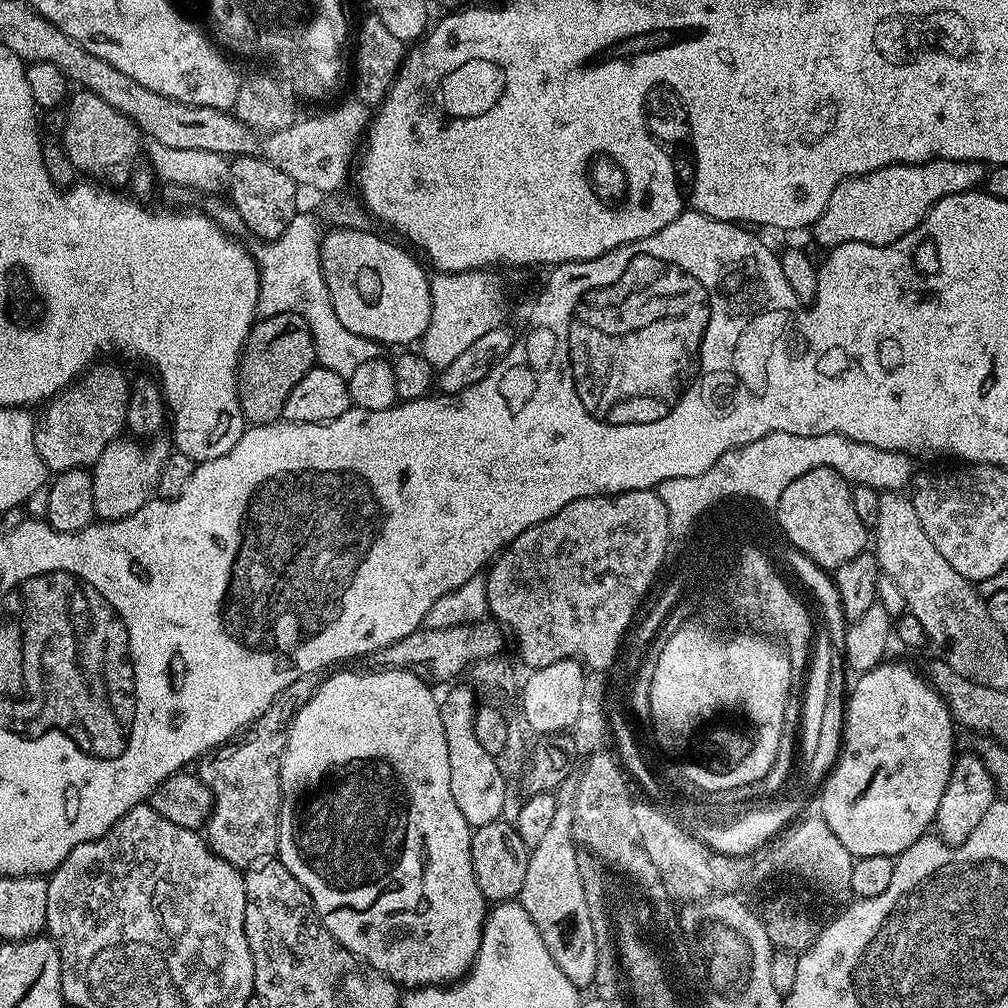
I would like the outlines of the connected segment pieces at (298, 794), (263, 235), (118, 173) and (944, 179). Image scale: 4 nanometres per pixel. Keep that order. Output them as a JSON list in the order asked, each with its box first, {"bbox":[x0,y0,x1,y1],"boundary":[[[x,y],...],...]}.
[{"bbox":[278,667,490,990],"boundary":[[[381,667],[379,670],[376,670],[380,672],[340,671],[344,670],[333,671],[331,673],[333,676],[321,683],[320,687],[316,689],[316,693],[301,706],[296,717],[288,725],[288,741],[286,742],[284,757],[280,763],[280,837],[278,838],[278,859],[286,866],[286,870],[290,870],[290,874],[294,874],[294,878],[298,878],[298,882],[302,882],[302,886],[310,894],[312,905],[316,908],[316,915],[324,923],[326,930],[330,930],[330,934],[335,940],[343,948],[353,952],[359,960],[363,960],[371,968],[387,976],[397,986],[403,986],[408,990],[427,988],[429,986],[451,985],[453,982],[467,976],[468,969],[472,967],[472,963],[476,960],[480,943],[484,937],[484,923],[488,919],[490,904],[489,901],[484,899],[482,890],[478,886],[478,878],[474,878],[474,866],[470,862],[470,842],[472,841],[473,828],[468,825],[466,818],[462,818],[462,810],[458,810],[458,802],[454,802],[454,794],[450,794],[450,754],[446,754],[446,730],[442,730],[440,700],[438,696],[435,696],[428,689],[431,687],[425,681],[415,676],[412,672],[402,671],[401,668]]]},{"bbox":[226,154,298,242],"boundary":[[[259,154],[237,156],[231,161],[226,192],[231,204],[240,212],[245,229],[249,233],[252,231],[260,242],[278,239],[298,211],[298,185],[286,173],[278,170],[278,166],[274,166]]]},{"bbox":[62,90,142,186],"boundary":[[[76,90],[71,93],[70,99],[66,104],[66,122],[62,133],[62,143],[77,173],[84,175],[85,172],[88,175],[85,177],[99,178],[101,181],[111,182],[113,185],[120,186],[120,183],[123,180],[125,183],[130,176],[130,168],[127,168],[127,164],[139,152],[141,155],[142,144],[140,148],[140,140],[142,141],[140,127],[128,118],[126,114],[120,114],[118,110],[114,110],[114,106],[110,106],[107,102],[102,102],[102,98],[98,98],[98,94],[83,90]]]},{"bbox":[810,160,986,250],"boundary":[[[929,160],[927,164],[891,164],[874,170],[870,174],[849,176],[830,194],[826,210],[816,219],[810,229],[810,235],[824,247],[831,250],[846,242],[866,242],[867,244],[893,244],[910,230],[914,230],[928,217],[928,211],[943,196],[962,194],[979,189],[986,180],[986,168],[978,160]]]}]

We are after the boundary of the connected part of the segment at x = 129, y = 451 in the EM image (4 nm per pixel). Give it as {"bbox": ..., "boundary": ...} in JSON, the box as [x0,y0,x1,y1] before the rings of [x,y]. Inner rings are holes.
{"bbox":[90,438,170,520],"boundary":[[[117,438],[106,446],[100,457],[90,469],[92,478],[92,489],[94,490],[94,510],[96,520],[121,520],[134,510],[142,510],[142,506],[153,499],[156,487],[158,486],[158,474],[166,462],[170,451],[170,444],[167,439],[156,438],[144,448],[140,449],[141,441],[136,438]]]}

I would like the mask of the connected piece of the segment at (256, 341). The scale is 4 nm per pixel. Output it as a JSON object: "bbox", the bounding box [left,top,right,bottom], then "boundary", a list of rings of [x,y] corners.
{"bbox":[236,313,317,425],"boundary":[[[284,313],[257,319],[244,349],[240,351],[240,365],[236,371],[236,393],[240,399],[240,409],[249,425],[274,424],[283,417],[286,398],[290,390],[302,382],[302,378],[317,363],[315,338],[311,336],[310,326],[298,314]]]}

